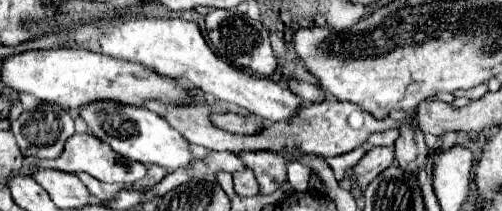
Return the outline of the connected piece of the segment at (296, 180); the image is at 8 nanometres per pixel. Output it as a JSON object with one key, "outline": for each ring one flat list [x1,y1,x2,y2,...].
{"outline":[[289,162,289,184,293,190,297,192,305,192,307,184,309,184,309,176,311,176,311,168,307,168,301,162]]}

